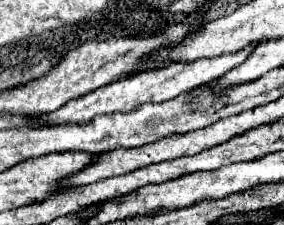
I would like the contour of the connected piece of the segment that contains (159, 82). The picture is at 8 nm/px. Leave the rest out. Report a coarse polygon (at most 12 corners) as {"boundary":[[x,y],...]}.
{"boundary":[[259,43],[151,67],[41,115],[41,125],[163,103],[241,65]]}

